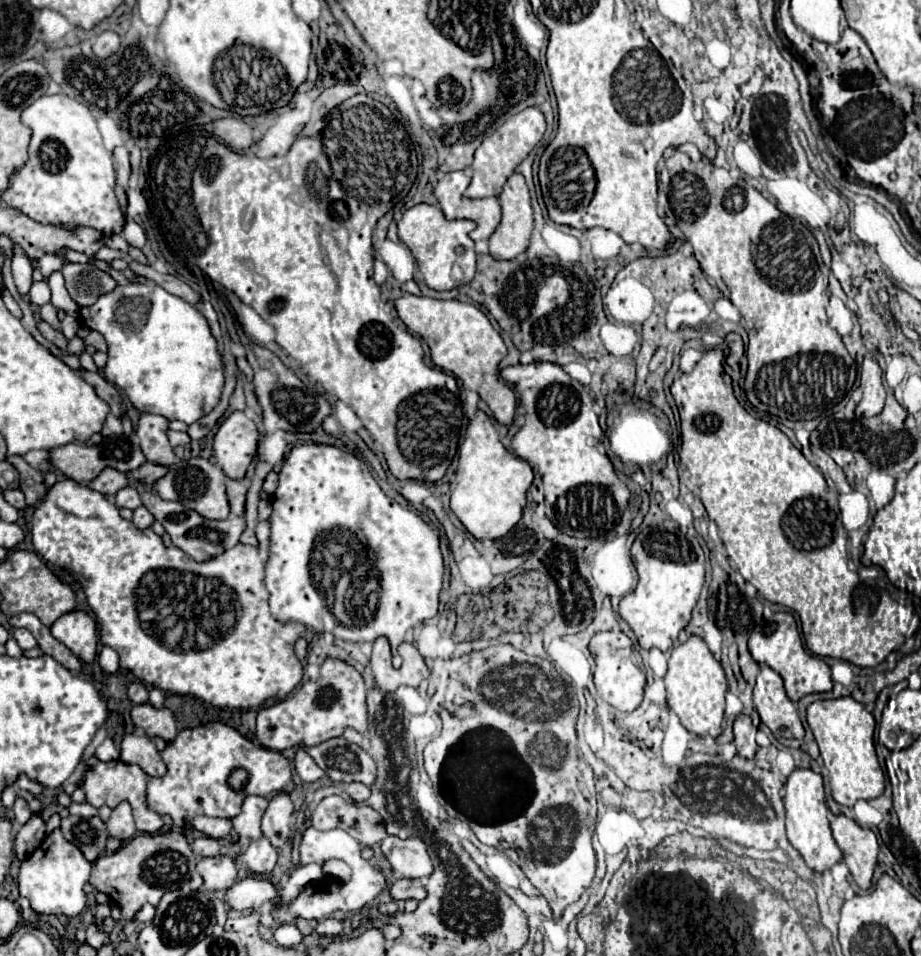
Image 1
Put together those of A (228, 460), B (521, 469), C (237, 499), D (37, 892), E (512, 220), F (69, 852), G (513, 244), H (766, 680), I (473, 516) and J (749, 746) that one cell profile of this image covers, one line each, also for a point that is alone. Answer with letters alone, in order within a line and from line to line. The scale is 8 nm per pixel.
A
B I
C
D F
E G
H
J

